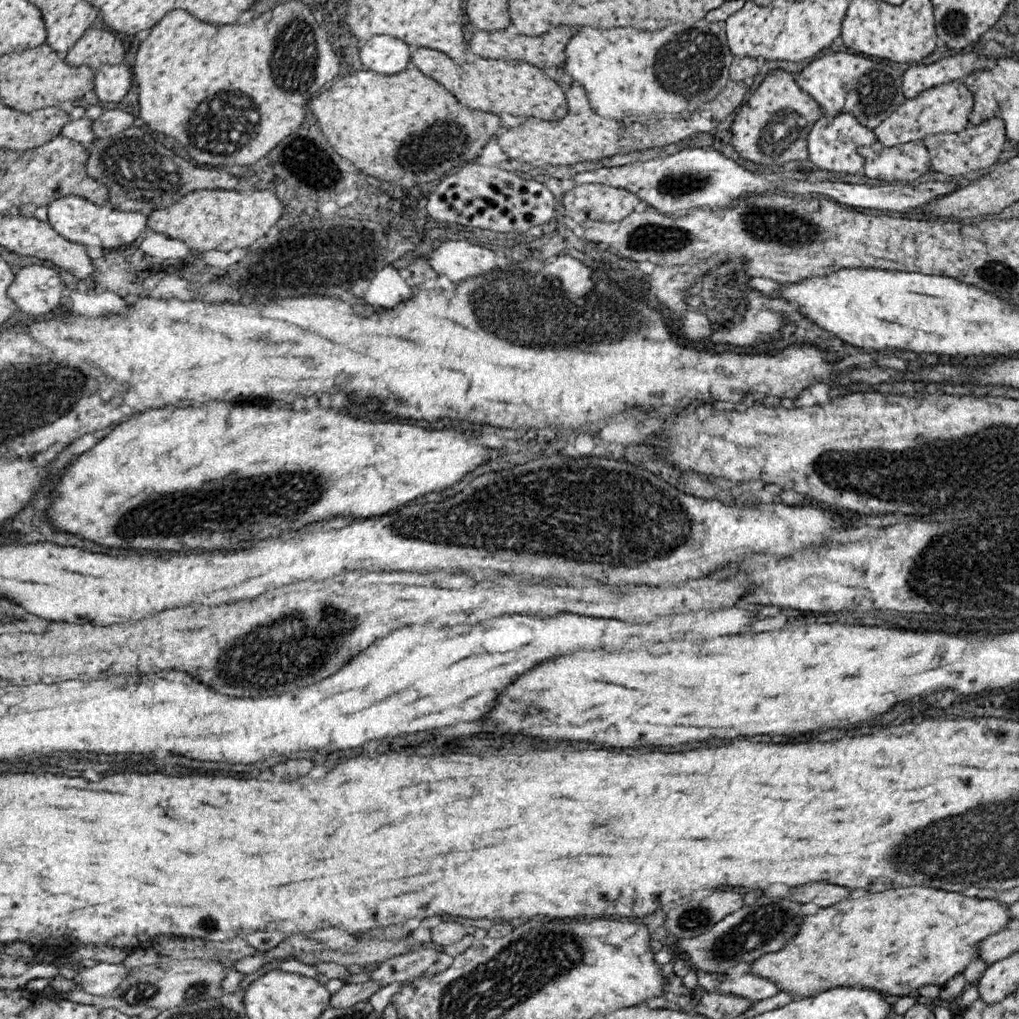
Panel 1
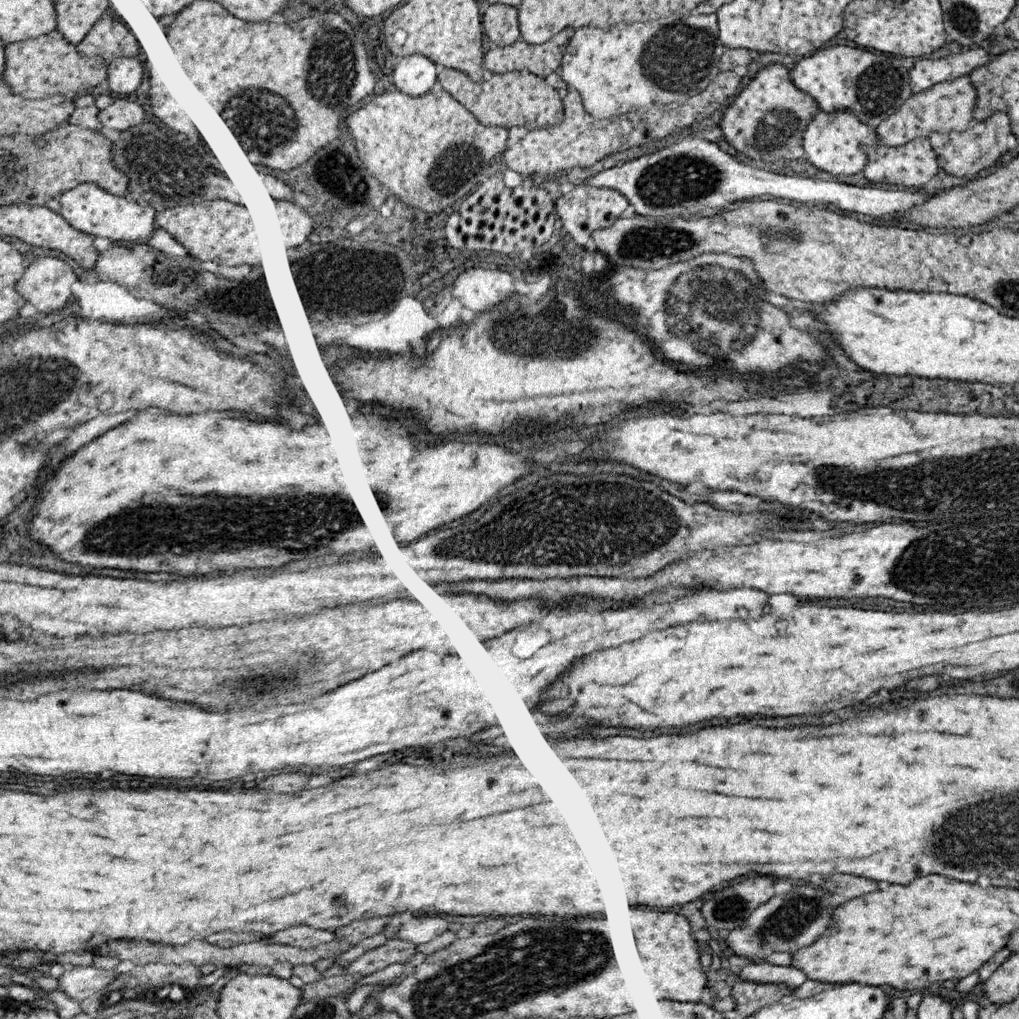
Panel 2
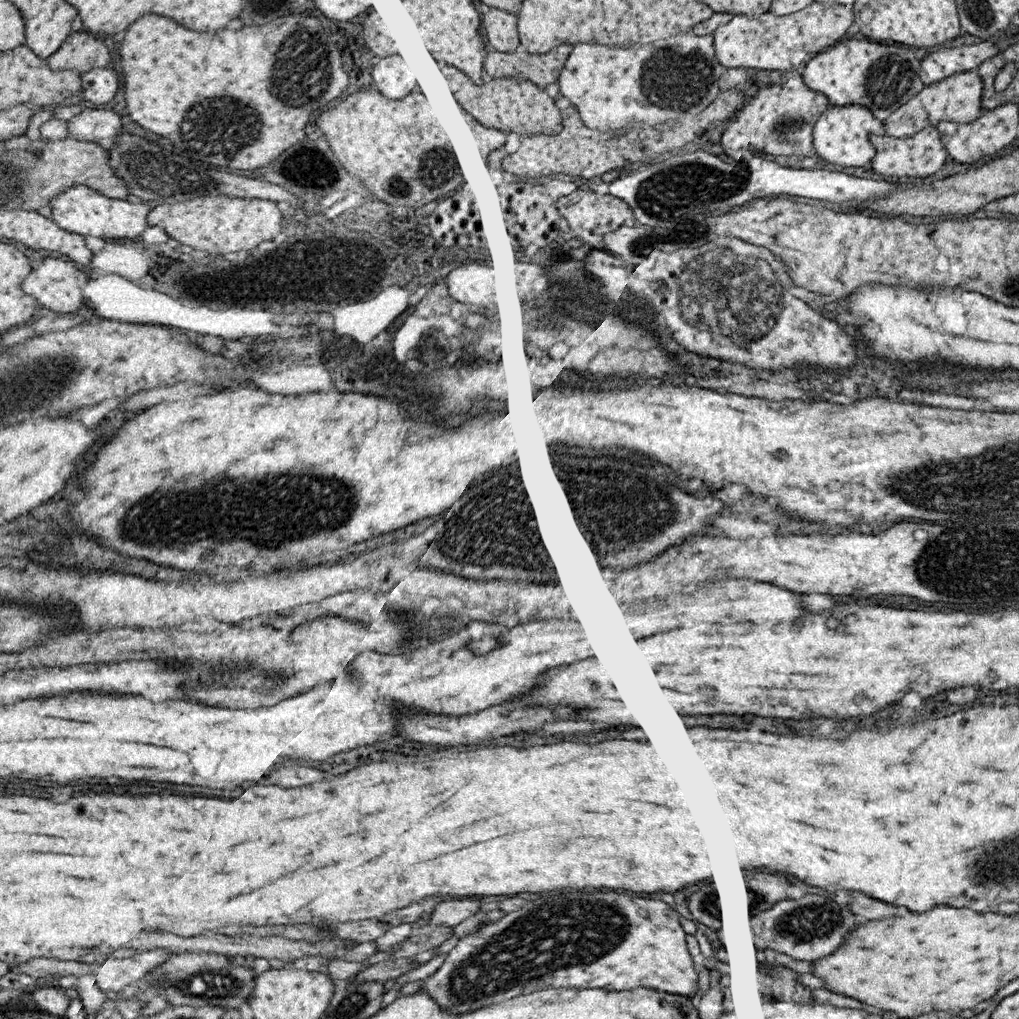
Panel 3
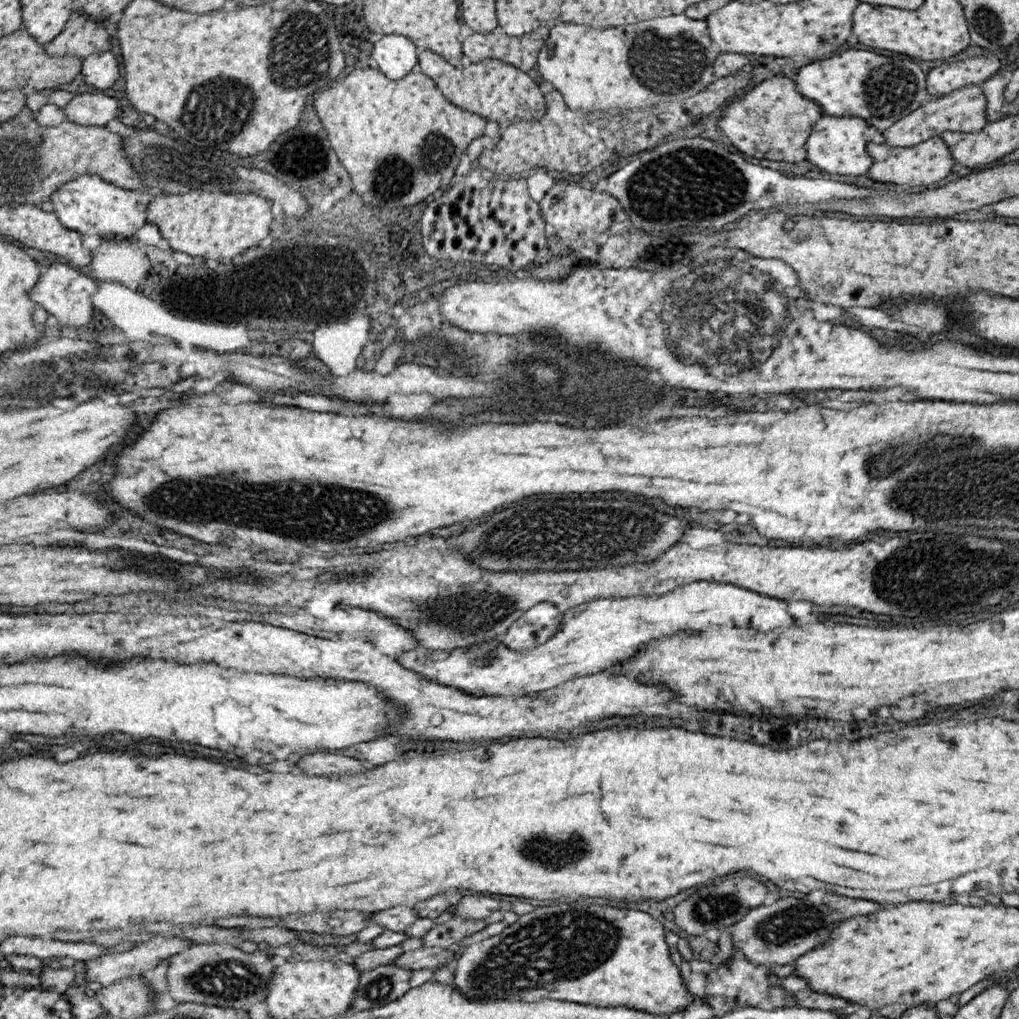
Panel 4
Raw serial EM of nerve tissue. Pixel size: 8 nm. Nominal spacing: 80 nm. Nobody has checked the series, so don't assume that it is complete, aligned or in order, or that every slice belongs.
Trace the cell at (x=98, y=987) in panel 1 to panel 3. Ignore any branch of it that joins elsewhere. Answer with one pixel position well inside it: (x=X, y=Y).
(x=113, y=975)

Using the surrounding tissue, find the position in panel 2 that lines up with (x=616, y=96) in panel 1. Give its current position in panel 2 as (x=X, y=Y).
(x=610, y=93)

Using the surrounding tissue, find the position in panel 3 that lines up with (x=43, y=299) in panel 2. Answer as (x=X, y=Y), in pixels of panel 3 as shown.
(x=47, y=295)

